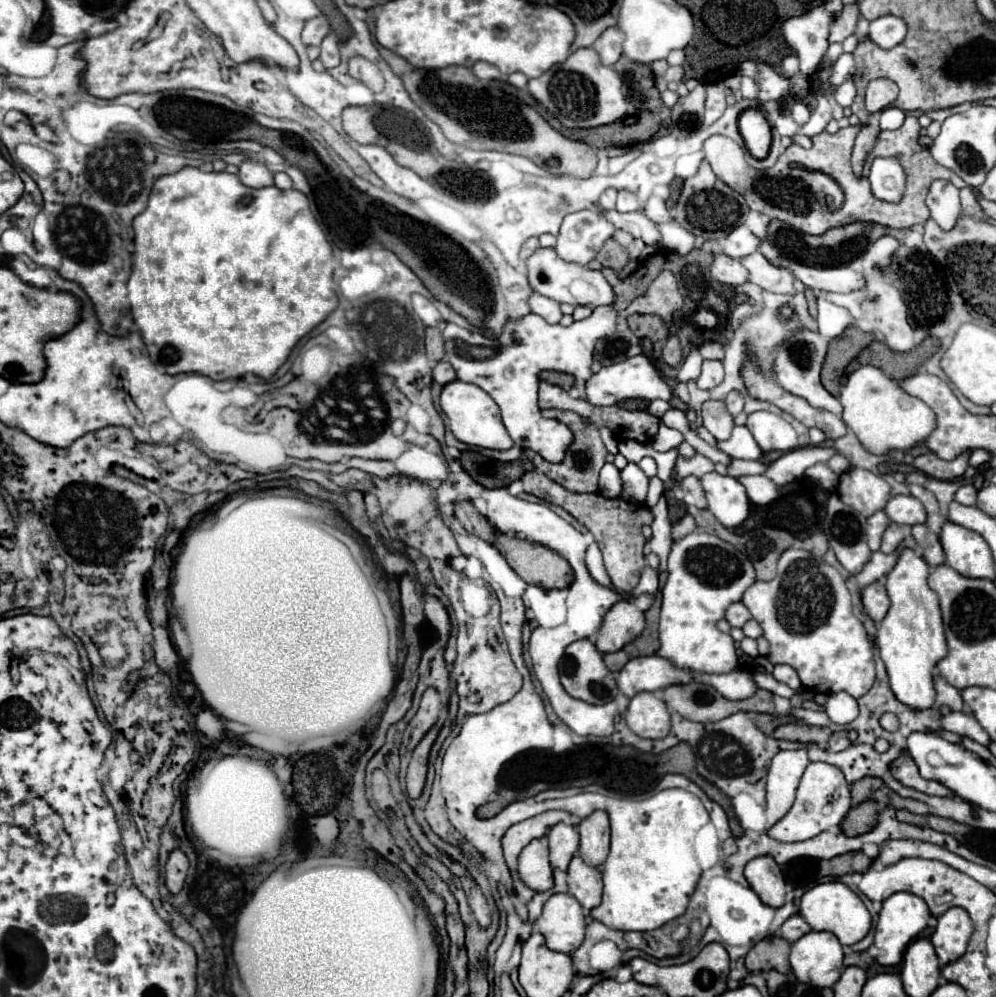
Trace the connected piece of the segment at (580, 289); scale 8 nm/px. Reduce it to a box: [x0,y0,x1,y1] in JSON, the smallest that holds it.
[527,248,615,308]

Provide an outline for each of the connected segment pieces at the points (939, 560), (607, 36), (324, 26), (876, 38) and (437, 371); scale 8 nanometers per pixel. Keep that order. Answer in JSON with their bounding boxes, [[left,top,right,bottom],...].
[[913,524,945,566],[593,28,623,66],[303,16,329,46],[869,14,907,50],[433,362,457,386]]

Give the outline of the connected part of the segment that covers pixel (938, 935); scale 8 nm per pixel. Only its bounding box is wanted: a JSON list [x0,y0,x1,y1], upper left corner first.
[931,908,973,964]

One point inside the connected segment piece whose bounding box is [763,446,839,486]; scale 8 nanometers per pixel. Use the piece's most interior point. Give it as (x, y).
(792, 465)

